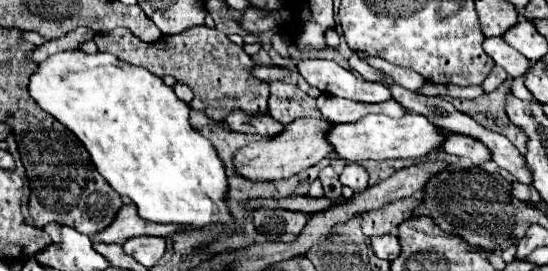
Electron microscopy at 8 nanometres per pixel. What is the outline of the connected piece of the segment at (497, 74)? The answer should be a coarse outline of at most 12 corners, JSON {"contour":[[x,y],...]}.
{"contour":[[495,65],[481,86],[485,93],[494,91],[508,75]]}

